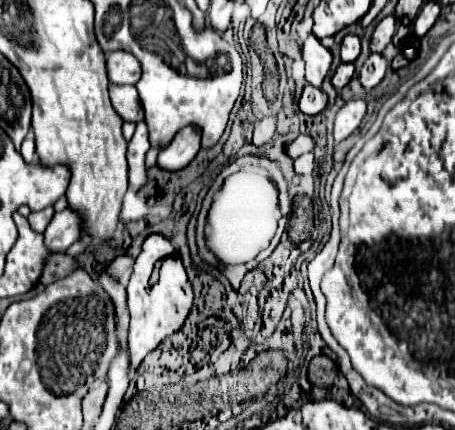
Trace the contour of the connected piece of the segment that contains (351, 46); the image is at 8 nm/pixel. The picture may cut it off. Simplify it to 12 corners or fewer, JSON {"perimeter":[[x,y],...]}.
{"perimeter":[[347,34],[341,42],[341,60],[355,62],[361,52],[357,34]]}

